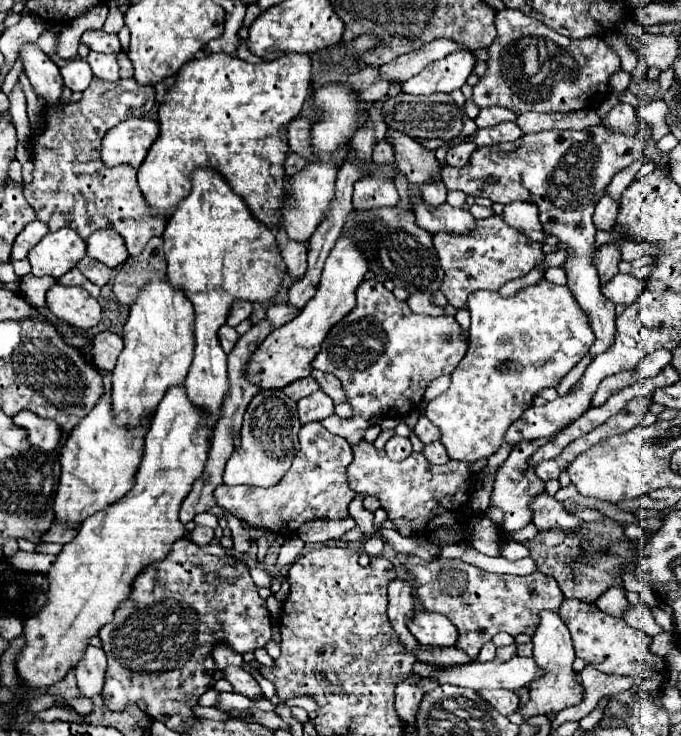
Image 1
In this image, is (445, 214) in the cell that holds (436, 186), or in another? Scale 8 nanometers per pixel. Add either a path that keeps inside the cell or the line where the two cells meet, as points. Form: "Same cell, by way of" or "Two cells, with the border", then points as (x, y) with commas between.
Two cells, with the border (421, 198), (432, 207), (443, 205), (446, 202)

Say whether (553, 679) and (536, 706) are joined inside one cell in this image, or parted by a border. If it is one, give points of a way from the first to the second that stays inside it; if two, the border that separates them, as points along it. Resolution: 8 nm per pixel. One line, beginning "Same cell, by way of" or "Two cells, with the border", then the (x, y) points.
Same cell, by way of (544, 693)

